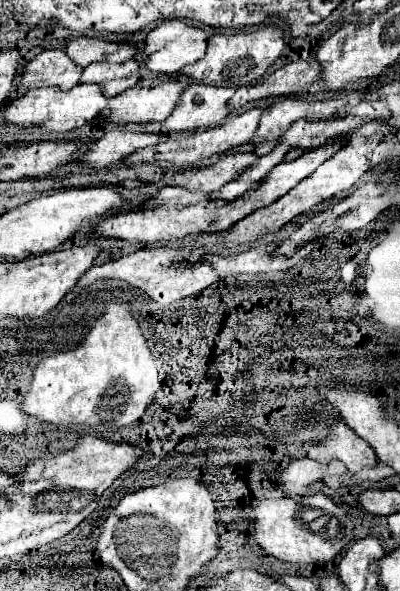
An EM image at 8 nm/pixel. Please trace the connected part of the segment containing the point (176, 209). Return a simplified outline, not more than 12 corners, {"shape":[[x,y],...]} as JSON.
{"shape":[[333,138],[277,164],[237,200],[165,186],[99,236],[161,244],[227,230],[307,178],[345,144]]}

